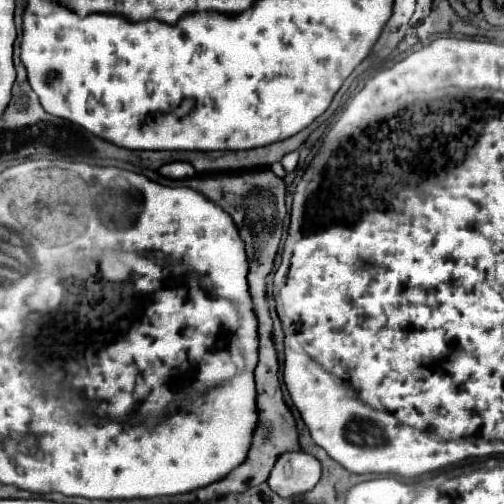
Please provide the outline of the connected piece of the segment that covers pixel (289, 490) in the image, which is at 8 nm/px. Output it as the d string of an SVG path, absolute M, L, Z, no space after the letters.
M305 451L283 453L269 475L269 487L281 497L311 491L321 477L321 463Z

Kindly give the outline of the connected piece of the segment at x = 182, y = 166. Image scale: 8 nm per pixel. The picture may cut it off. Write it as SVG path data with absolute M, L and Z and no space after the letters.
M175 161L175 163L167 163L159 169L159 173L167 179L185 179L185 177L193 177L195 169L185 163L185 161Z

